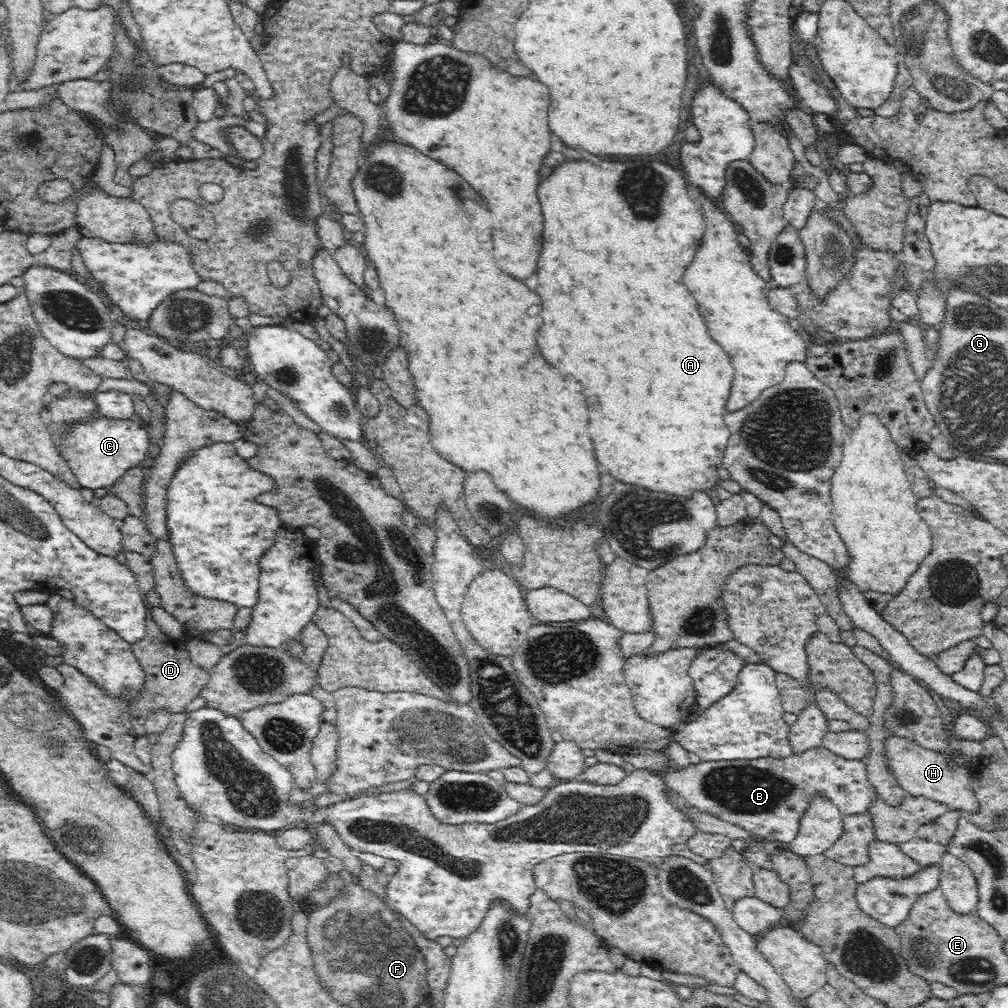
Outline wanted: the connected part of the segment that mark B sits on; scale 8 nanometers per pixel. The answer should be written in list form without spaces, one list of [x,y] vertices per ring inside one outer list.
[[[812,746],[802,752],[793,752],[790,757],[763,757],[732,761],[711,761],[691,763],[684,770],[672,772],[666,770],[665,783],[682,798],[686,798],[692,807],[706,811],[726,822],[749,830],[756,839],[775,841],[785,845],[792,842],[799,831],[799,822],[804,816],[810,801],[824,797],[842,814],[866,813],[877,799],[877,789],[867,777],[864,762],[857,759],[840,757],[824,746]]]

